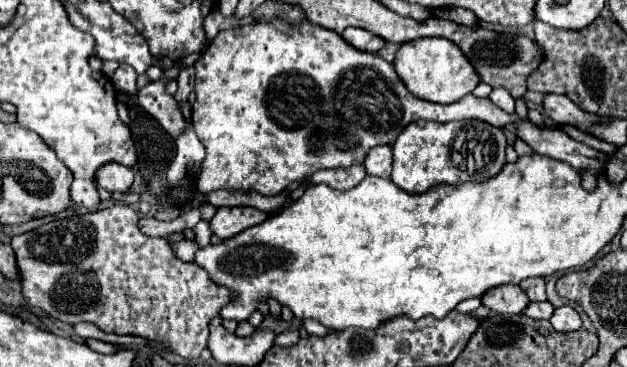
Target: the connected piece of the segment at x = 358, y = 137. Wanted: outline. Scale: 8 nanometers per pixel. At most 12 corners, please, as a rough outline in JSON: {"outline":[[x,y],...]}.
{"outline":[[302,21],[194,63],[200,193],[278,195],[416,121],[514,125],[594,191],[608,155],[466,95],[414,97]]}

